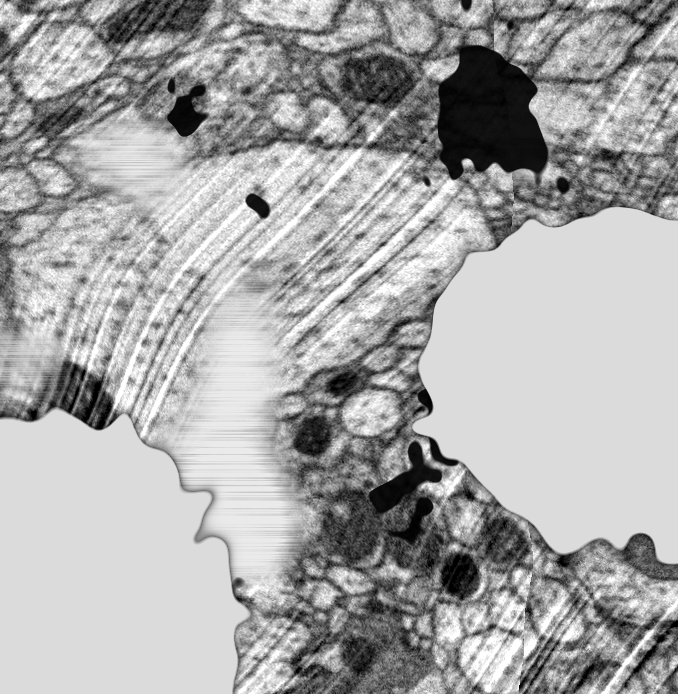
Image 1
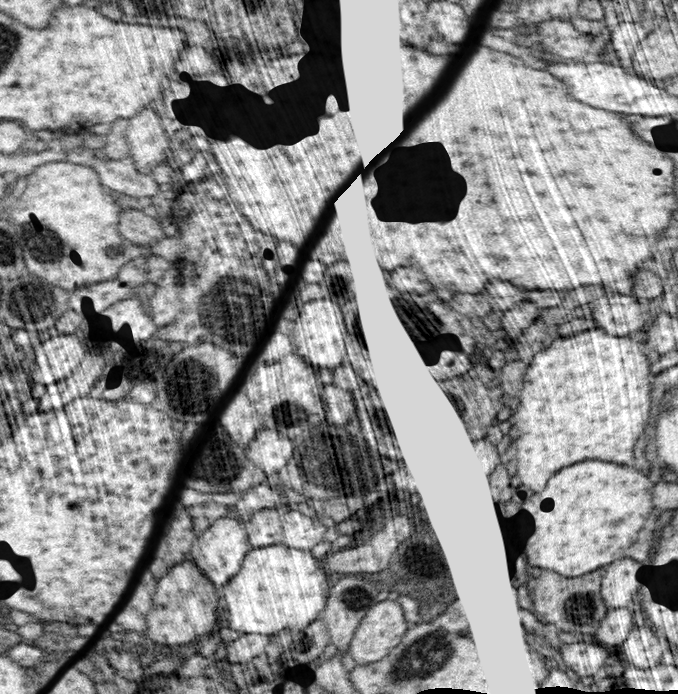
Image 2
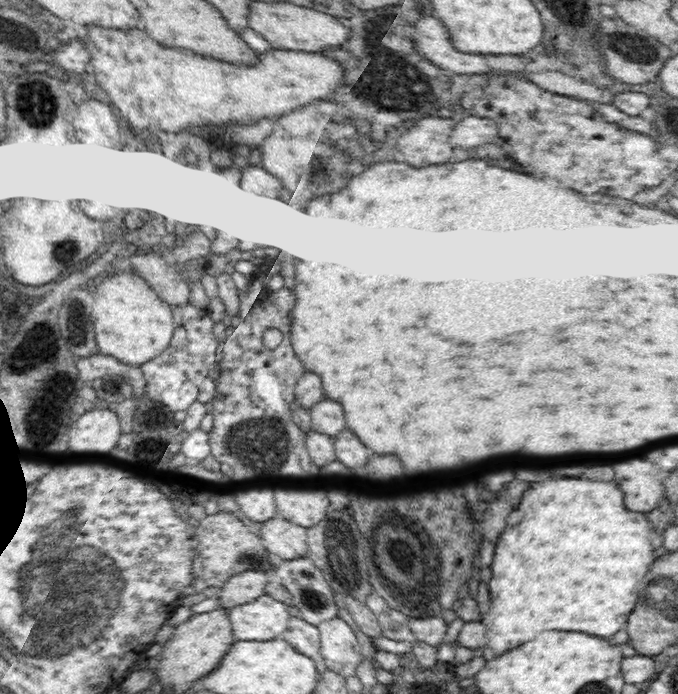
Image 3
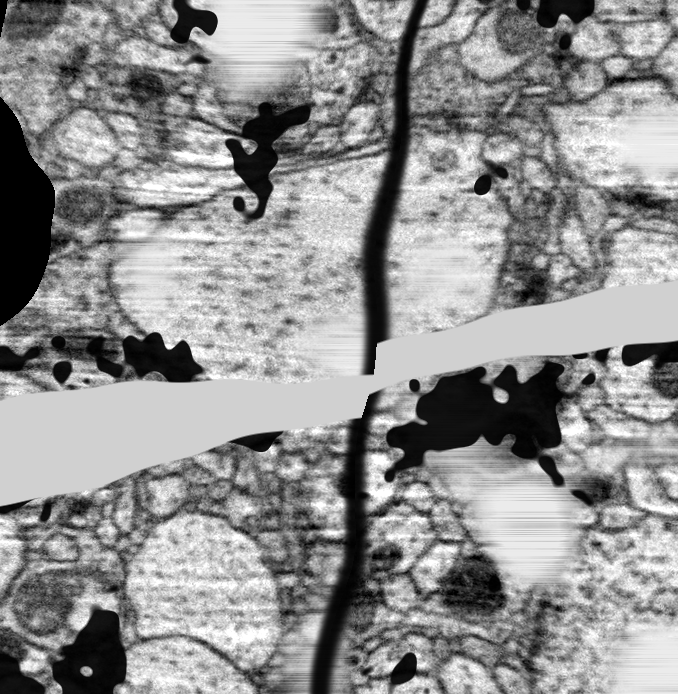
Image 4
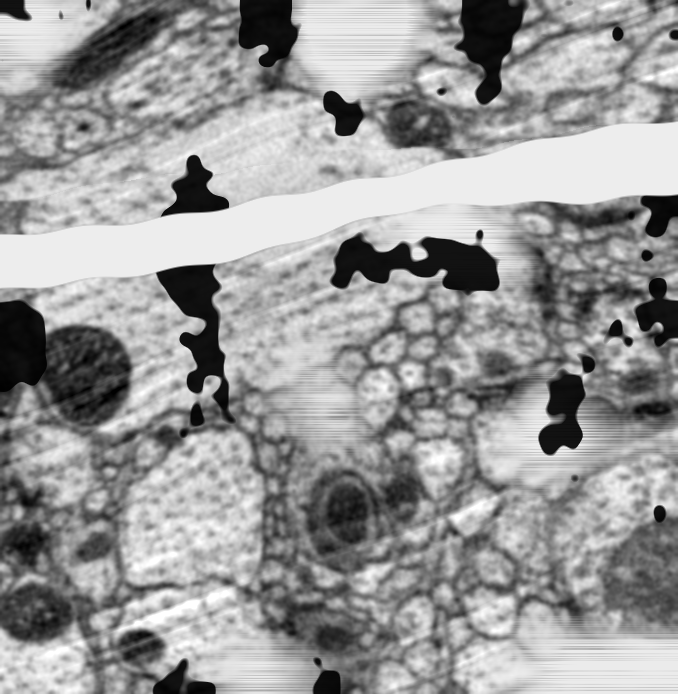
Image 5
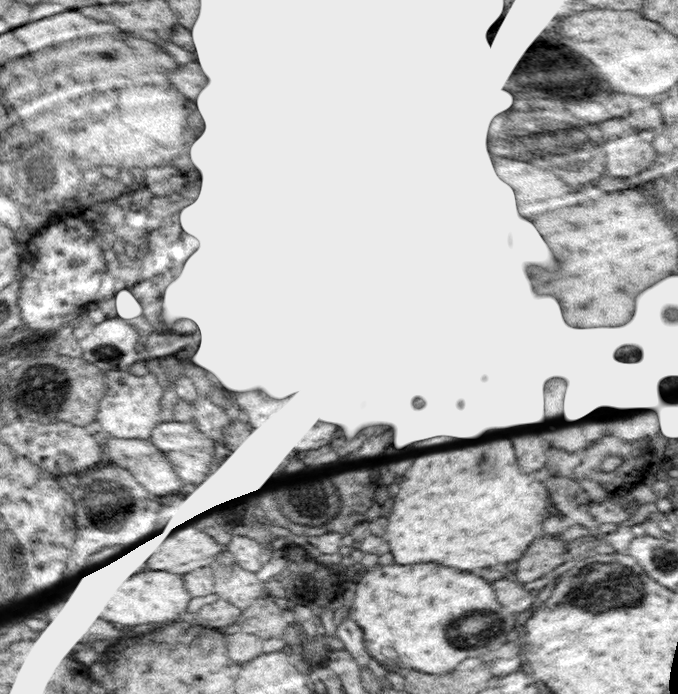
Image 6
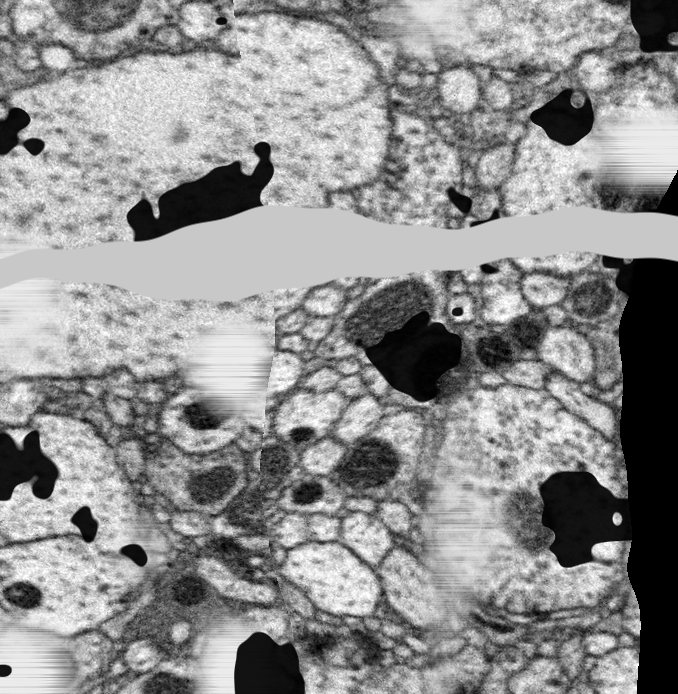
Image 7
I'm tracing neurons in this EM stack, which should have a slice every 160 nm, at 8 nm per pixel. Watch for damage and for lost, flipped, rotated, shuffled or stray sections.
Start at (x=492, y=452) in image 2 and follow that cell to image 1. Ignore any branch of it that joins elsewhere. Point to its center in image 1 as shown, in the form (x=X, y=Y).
(x=349, y=580)

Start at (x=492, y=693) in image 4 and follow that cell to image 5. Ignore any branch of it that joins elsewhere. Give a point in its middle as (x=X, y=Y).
(x=494, y=613)

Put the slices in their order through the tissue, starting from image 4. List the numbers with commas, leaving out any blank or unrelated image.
4, 2, 7, 1, 3, 5, 6

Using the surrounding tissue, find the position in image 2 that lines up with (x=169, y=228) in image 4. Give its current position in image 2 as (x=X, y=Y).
(x=600, y=127)

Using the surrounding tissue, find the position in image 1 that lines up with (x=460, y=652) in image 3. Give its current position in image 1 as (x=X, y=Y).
(x=329, y=606)

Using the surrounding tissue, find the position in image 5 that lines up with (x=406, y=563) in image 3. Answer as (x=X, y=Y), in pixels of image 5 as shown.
(x=339, y=513)

